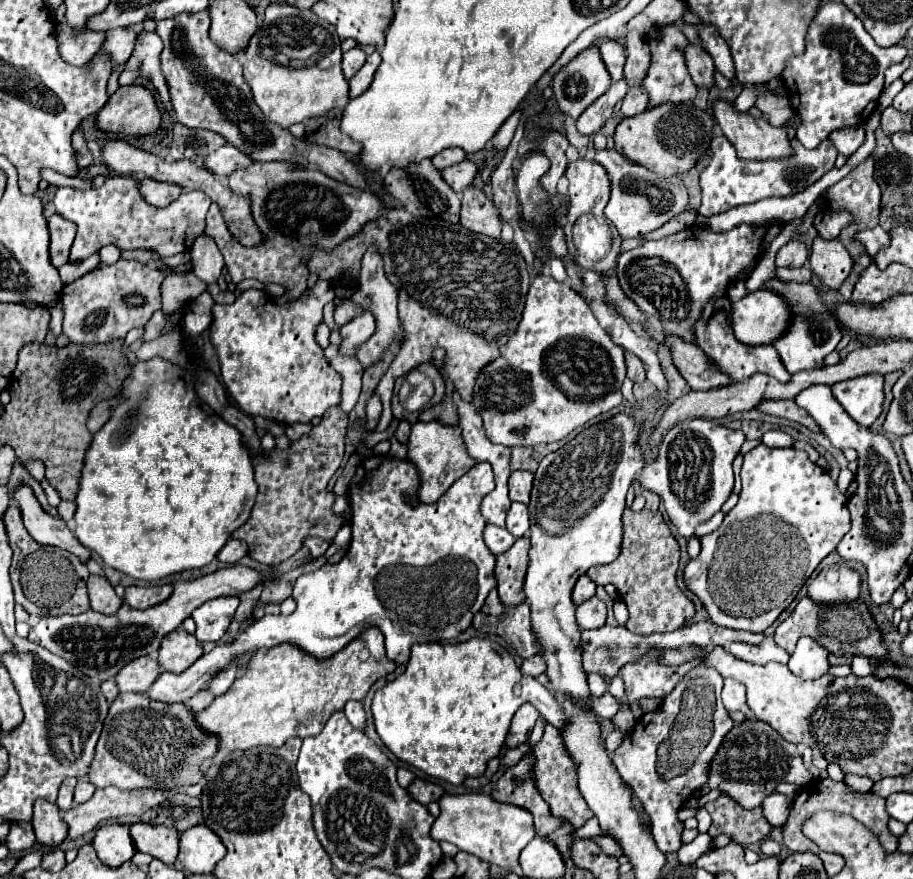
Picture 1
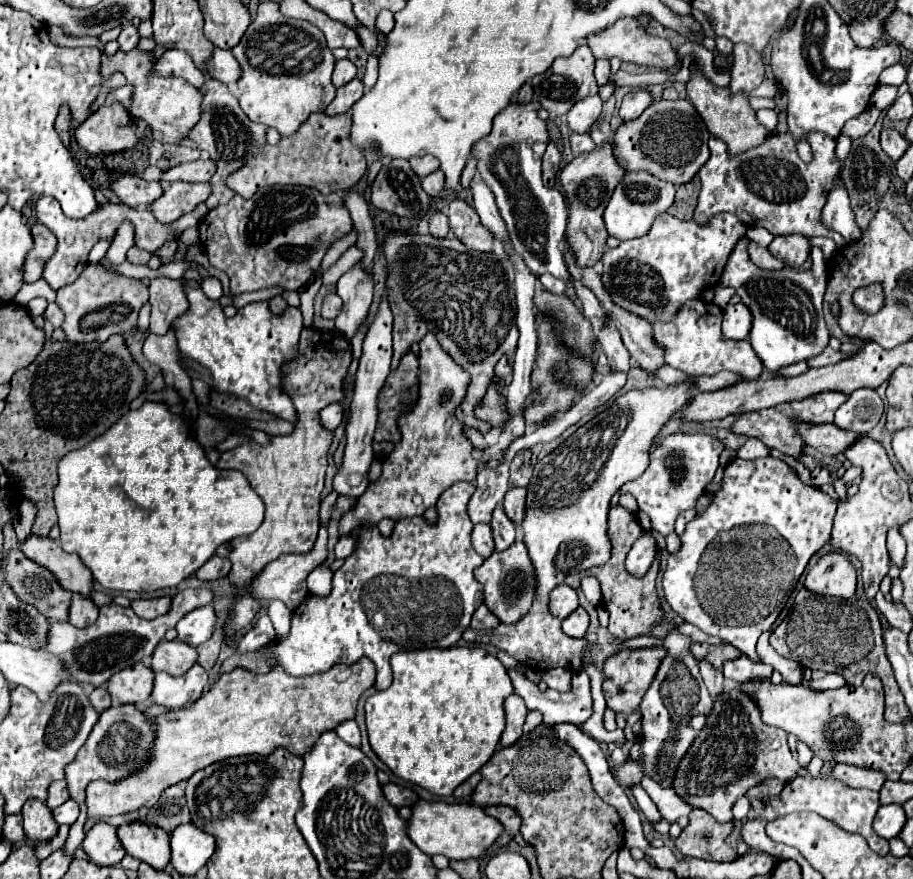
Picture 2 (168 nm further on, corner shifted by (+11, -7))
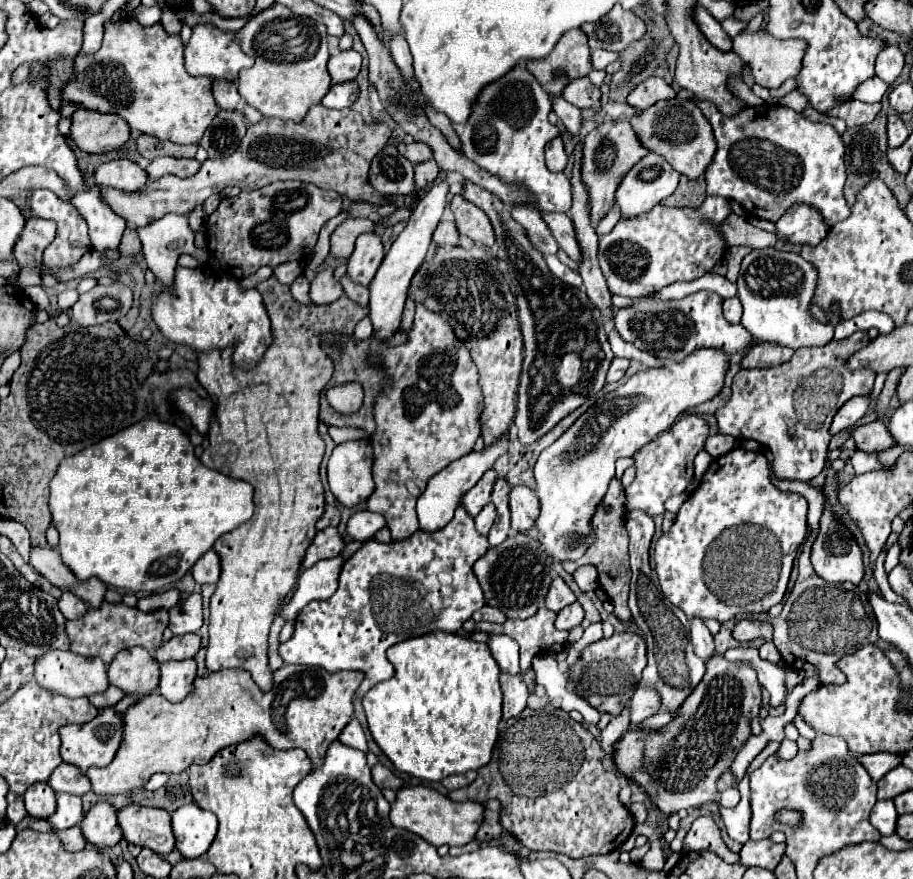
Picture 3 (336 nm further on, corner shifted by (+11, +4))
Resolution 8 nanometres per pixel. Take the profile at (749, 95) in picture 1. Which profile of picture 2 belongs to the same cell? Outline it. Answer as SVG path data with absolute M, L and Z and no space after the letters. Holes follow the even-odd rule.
M735 44L729 90L733 94L749 96L763 82L763 76L765 66L761 62L761 56L747 44Z

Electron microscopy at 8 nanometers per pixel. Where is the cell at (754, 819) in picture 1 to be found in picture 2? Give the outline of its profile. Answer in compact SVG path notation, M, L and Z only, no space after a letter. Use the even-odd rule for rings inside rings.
M693 808L689 824L675 840L683 856L709 861L732 862L737 859L735 849L725 843L733 832L733 822L721 824L701 808Z

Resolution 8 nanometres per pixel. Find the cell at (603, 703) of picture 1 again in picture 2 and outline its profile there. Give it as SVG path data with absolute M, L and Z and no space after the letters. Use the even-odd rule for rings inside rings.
M509 670L509 676L511 676L511 680L513 680L515 692L525 700L527 708L529 708L529 710L539 710L539 712L543 714L543 720L545 720L547 724L569 722L569 724L579 726L579 724L587 722L587 720L591 718L591 714L593 714L591 680L589 680L589 676L585 674L585 670L577 670L577 672L573 672L573 690L571 690L571 692L565 692L565 694L555 692L555 690L545 690L545 692L541 692L541 690L537 688L537 684L533 684L529 678L521 676L521 674L515 672L515 670Z

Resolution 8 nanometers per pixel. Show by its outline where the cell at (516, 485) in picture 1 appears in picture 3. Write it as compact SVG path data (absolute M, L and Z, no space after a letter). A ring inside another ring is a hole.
M513 487L511 489L511 529L513 531L529 531L539 517L539 501L537 495L529 487Z

